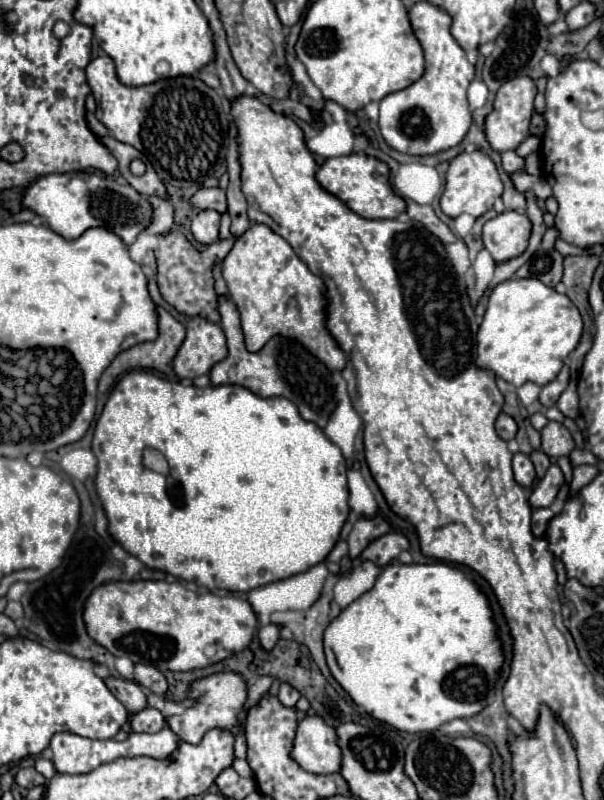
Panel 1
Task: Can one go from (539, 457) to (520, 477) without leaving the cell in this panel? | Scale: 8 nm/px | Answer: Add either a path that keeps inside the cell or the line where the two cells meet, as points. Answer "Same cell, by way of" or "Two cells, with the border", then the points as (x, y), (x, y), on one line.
Two cells, with the border (529, 455), (536, 471), (537, 480)

